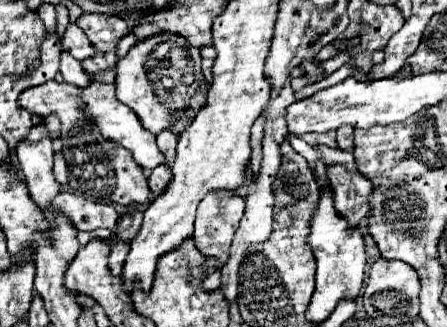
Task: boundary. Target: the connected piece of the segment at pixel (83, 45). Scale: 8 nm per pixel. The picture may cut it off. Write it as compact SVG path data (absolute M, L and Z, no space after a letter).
M74 23L68 25L64 37L62 37L62 49L68 51L74 59L84 61L96 53L94 45L88 41L88 37L82 33L82 29Z

